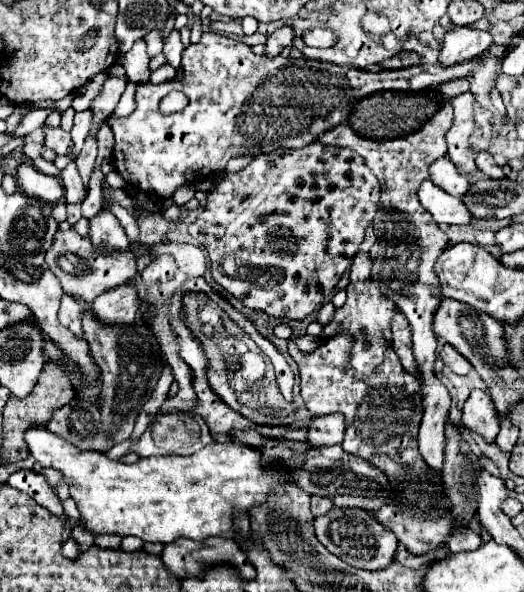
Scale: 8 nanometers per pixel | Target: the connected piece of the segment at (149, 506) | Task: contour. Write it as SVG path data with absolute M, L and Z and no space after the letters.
M34 424L24 430L24 438L30 454L44 468L60 470L68 484L70 496L76 500L80 510L80 520L94 534L120 534L120 536L138 536L144 542L168 544L176 538L204 540L210 536L230 536L234 526L234 514L250 514L252 508L266 504L268 494L276 486L290 484L292 474L280 460L264 460L260 450L242 442L212 442L204 450L192 456L150 456L140 458L136 464L124 464L118 460L108 460L102 452L82 452L70 444L64 436L52 434L46 426Z

